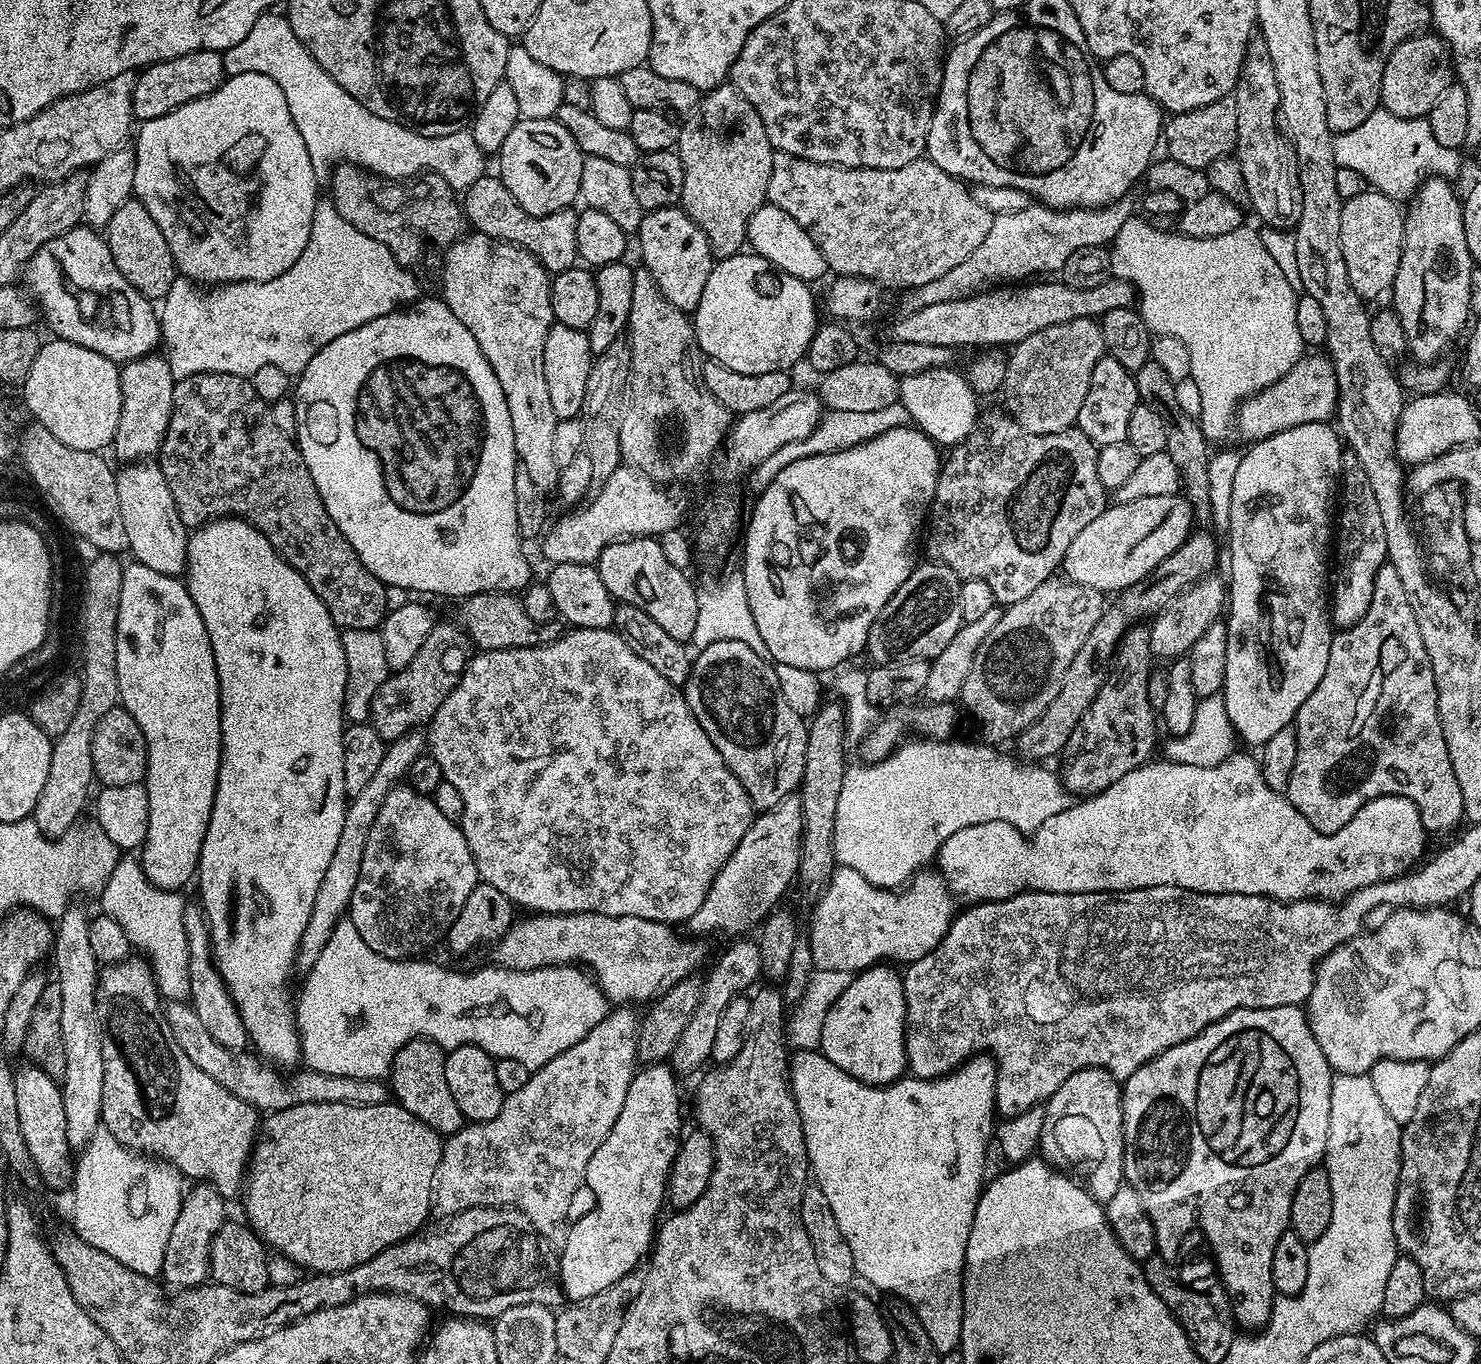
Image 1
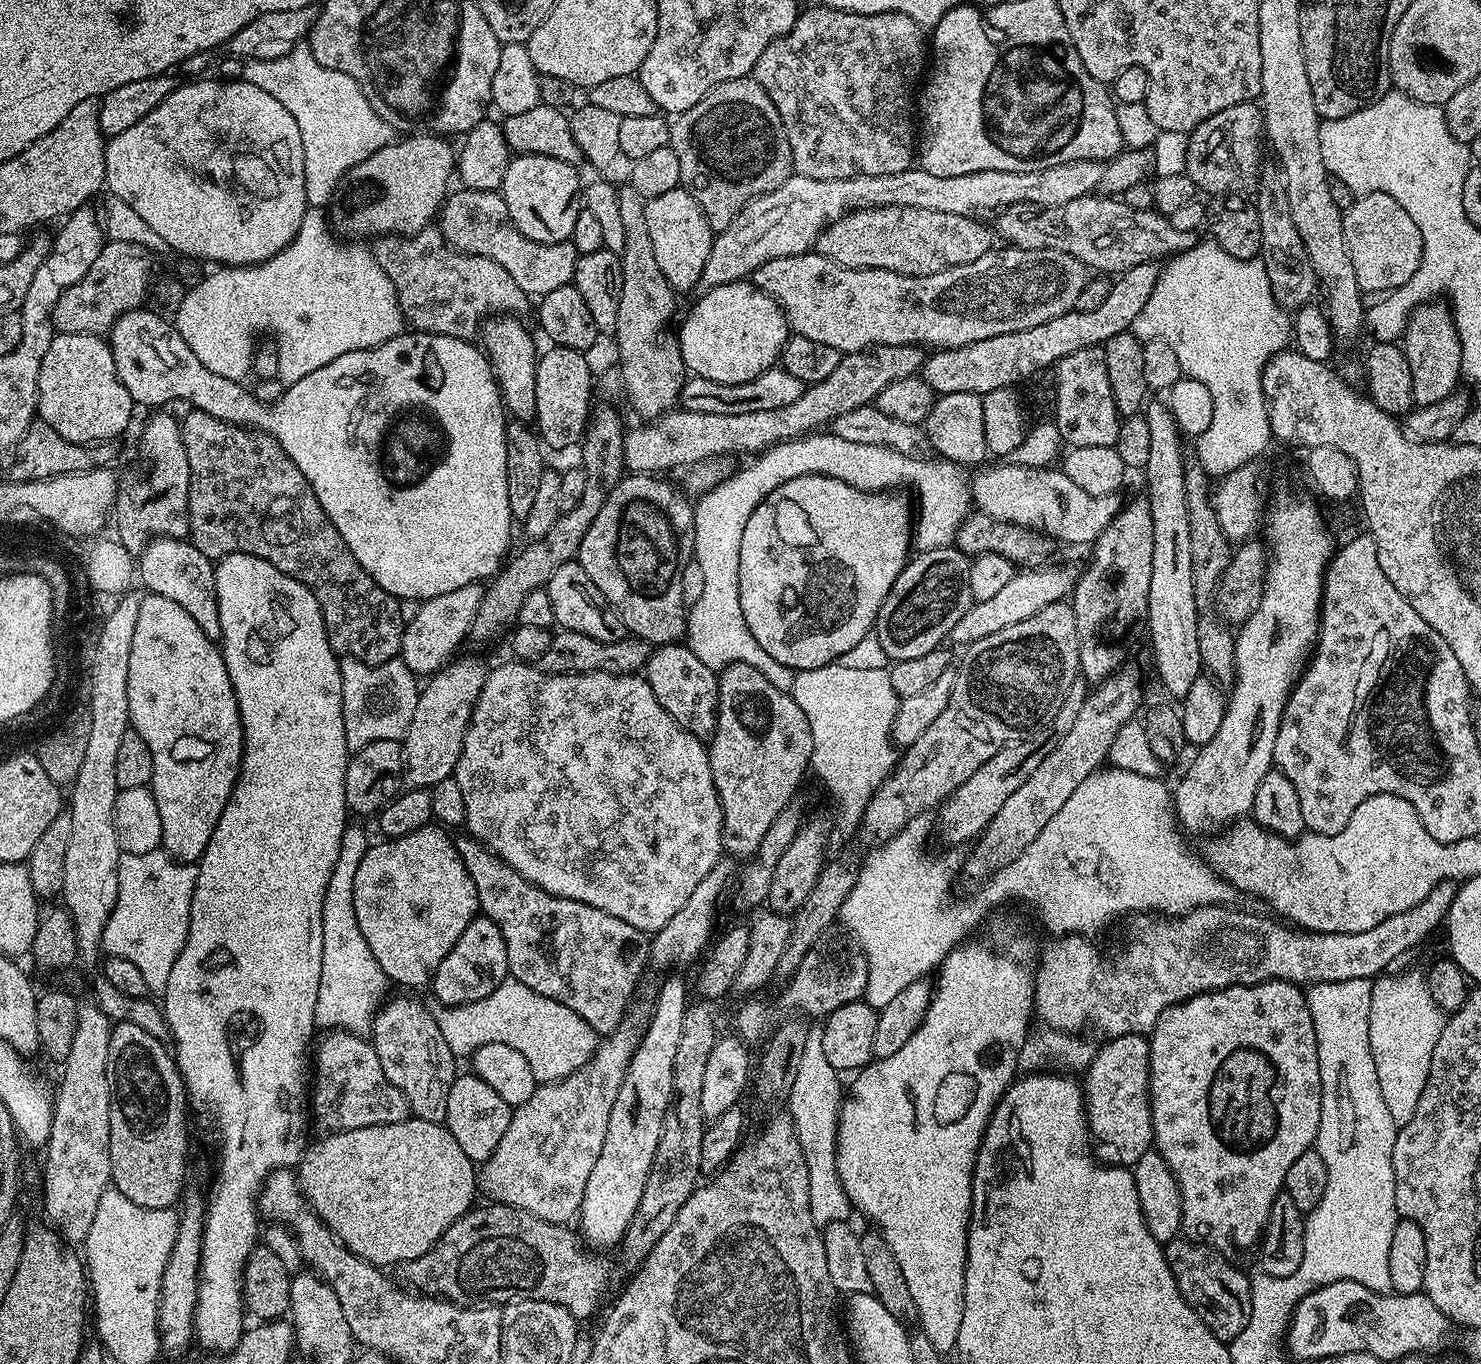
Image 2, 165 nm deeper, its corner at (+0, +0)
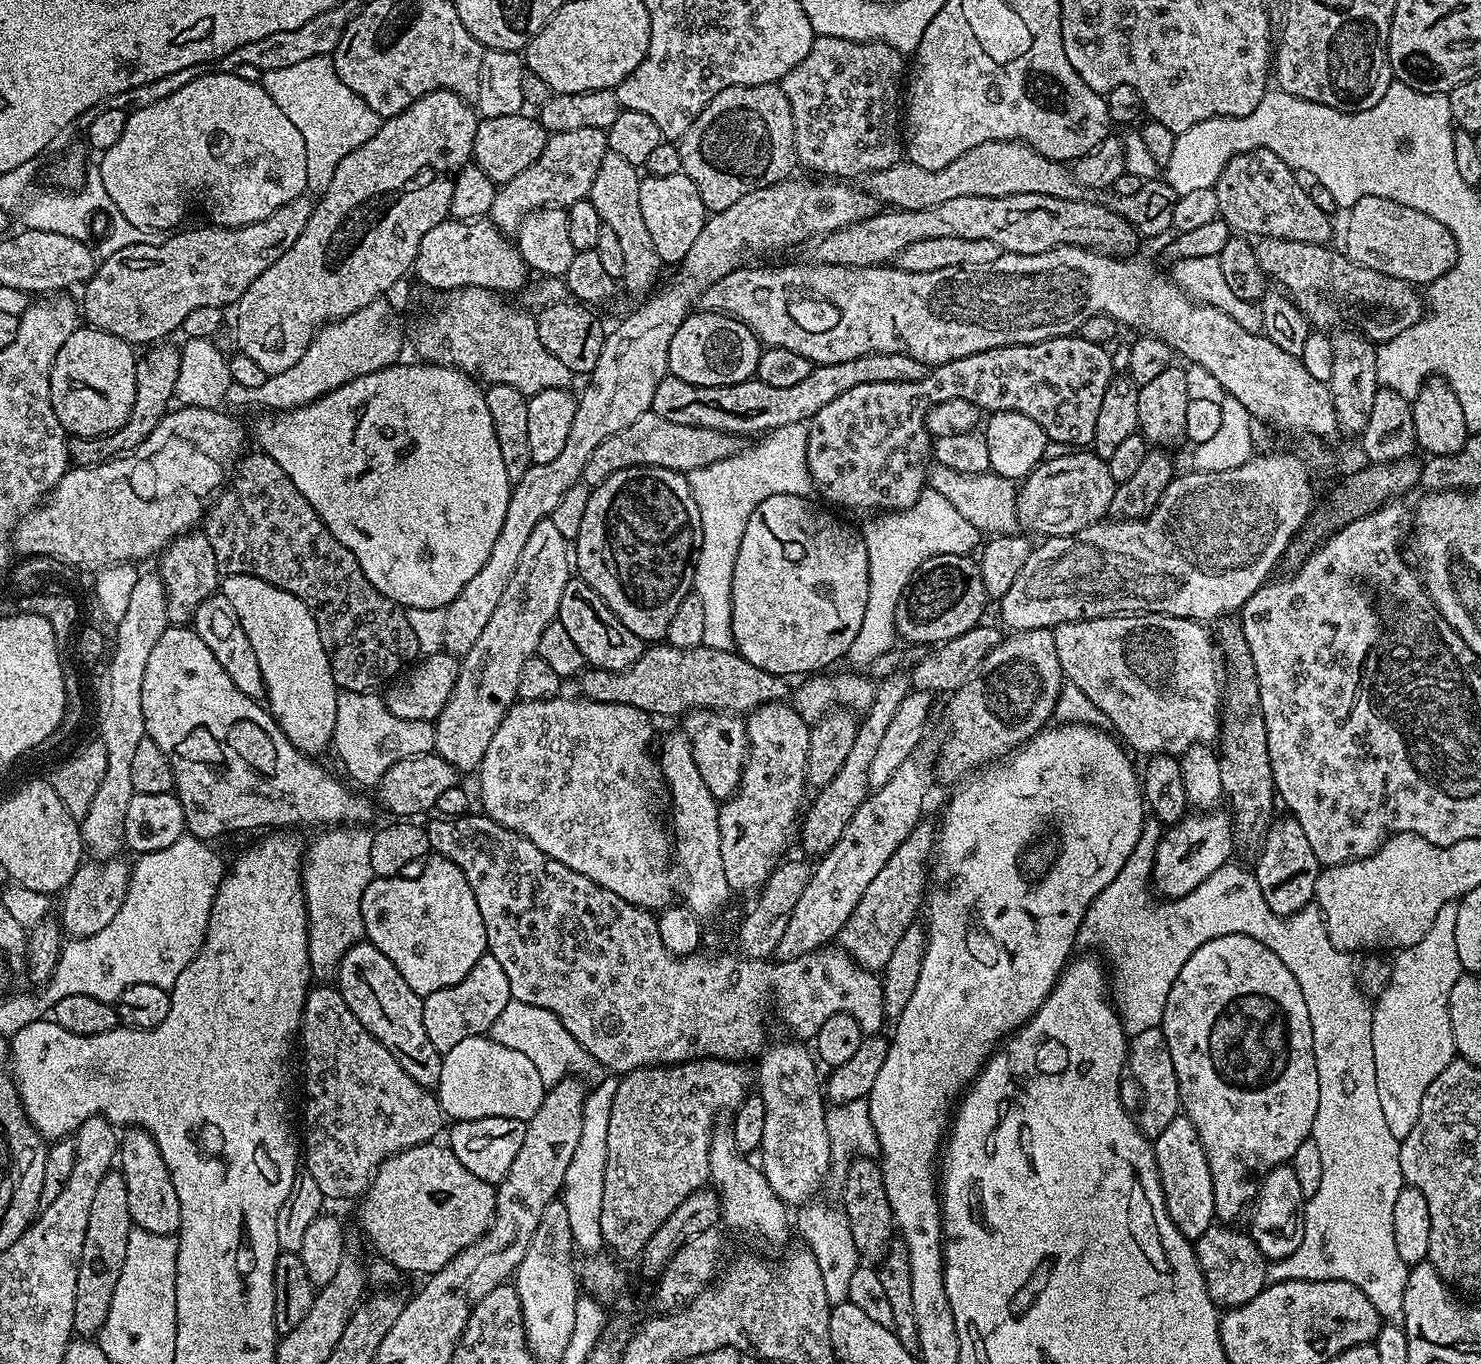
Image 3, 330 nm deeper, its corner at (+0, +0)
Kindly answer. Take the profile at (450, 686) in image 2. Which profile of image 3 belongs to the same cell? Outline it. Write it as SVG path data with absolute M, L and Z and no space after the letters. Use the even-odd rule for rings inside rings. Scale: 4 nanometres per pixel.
M551 518L538 522L538 526L534 526L534 530L530 533L530 539L527 540L526 546L522 546L522 558L518 558L518 568L514 570L514 574L510 577L510 582L506 582L506 590L502 593L502 602L498 602L498 606L494 610L494 614L490 618L490 622L486 622L486 627L482 630L482 634L478 638L478 642L474 642L474 646L470 646L470 650L460 660L460 673L456 679L456 685L452 691L452 697L446 702L446 706L435 718L434 734L435 753L440 756L450 766L456 768L457 773L464 772L475 773L479 769L482 758L486 754L486 746L490 746L490 738L494 738L494 730L498 730L498 726L502 722L502 718L508 713L508 708L517 699L516 691L518 690L518 677L522 675L522 666L526 666L526 662L530 657L536 655L536 647L542 638L542 634L546 630L546 626L550 626L552 620L558 617L558 602L562 602L562 590L566 590L566 582L570 578L570 544L564 539L564 535L554 527Z

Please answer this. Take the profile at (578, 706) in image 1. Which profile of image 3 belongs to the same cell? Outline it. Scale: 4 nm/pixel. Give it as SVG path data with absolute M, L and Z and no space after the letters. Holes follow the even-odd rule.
M561 694L552 696L549 700L522 700L517 699L508 708L508 713L502 718L498 730L494 730L494 738L490 738L490 746L486 746L486 754L482 758L478 769L480 776L480 804L483 815L494 822L530 838L542 854L562 862L562 866L570 866L570 870L578 870L578 874L586 874L598 886L610 890L610 894L618 894L618 898L626 898L639 908L649 910L663 910L673 903L672 876L668 873L668 856L670 860L670 832L660 821L660 812L656 809L656 795L662 792L662 777L657 757L648 747L652 744L652 724L649 713L640 708L625 704L611 704L598 702L587 698L575 700L572 696Z

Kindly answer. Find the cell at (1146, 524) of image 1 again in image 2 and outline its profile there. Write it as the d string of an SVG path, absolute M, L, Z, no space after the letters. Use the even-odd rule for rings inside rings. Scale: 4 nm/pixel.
M1036 566L1017 571L1000 593L994 594L991 598L975 601L951 630L949 641L960 644L959 646L973 644L989 634L994 634L997 630L1006 629L1025 618L1030 618L1046 606L1061 603L1073 591L1075 575L1072 576L1071 572L1064 568L1048 567Z

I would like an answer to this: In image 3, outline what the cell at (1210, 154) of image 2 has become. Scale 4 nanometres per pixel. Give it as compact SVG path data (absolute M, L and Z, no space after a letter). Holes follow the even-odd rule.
M1255 148L1252 152L1243 152L1226 166L1216 179L1215 193L1218 198L1219 219L1227 222L1233 233L1245 238L1263 238L1265 240L1293 240L1307 244L1327 245L1332 236L1333 217L1323 213L1314 202L1308 199L1305 185L1299 184L1297 173L1282 158L1278 158L1270 150Z

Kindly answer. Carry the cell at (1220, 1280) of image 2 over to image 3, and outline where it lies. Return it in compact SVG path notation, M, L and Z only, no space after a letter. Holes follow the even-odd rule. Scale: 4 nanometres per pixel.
M1213 1222L1194 1242L1198 1266L1204 1275L1210 1298L1224 1310L1237 1308L1254 1298L1266 1287L1269 1261L1247 1231L1235 1232L1224 1222Z

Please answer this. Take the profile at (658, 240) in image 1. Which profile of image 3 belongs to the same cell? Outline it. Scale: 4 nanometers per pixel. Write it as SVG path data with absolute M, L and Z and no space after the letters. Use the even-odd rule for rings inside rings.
M683 170L663 178L645 175L640 182L638 203L642 206L642 219L654 241L654 250L658 250L658 258L665 265L680 265L686 254L690 254L690 246L694 246L698 234L702 234L702 226L710 215L702 202L702 194L698 194L698 186L694 186Z

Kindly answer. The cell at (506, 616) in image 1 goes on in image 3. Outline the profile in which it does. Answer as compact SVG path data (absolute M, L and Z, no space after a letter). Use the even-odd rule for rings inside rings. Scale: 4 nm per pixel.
M656 642L645 647L644 652L624 670L608 670L606 668L585 667L578 677L578 683L585 697L598 702L625 704L640 708L643 712L660 716L676 716L694 708L718 708L722 712L747 714L762 704L771 704L785 699L783 679L771 676L766 670L754 666L754 662L746 662L746 658L733 650L714 650L713 648L676 648L667 642Z

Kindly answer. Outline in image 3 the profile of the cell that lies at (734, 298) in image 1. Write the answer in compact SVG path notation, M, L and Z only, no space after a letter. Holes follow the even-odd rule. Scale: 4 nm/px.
M693 311L670 338L668 370L694 386L730 386L756 376L762 342L741 320L724 312Z

